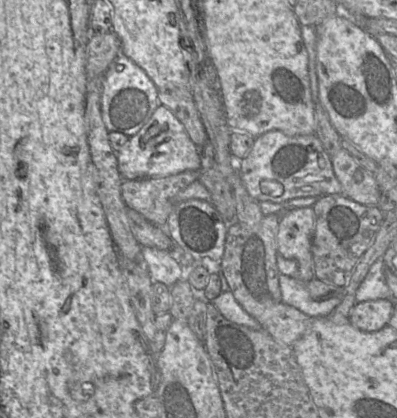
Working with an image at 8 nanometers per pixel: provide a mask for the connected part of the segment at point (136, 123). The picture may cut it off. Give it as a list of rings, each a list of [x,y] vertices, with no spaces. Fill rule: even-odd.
[[[119,54],[103,77],[101,115],[108,132],[119,132],[129,138],[137,134],[161,105],[158,91],[143,69],[125,55]]]

